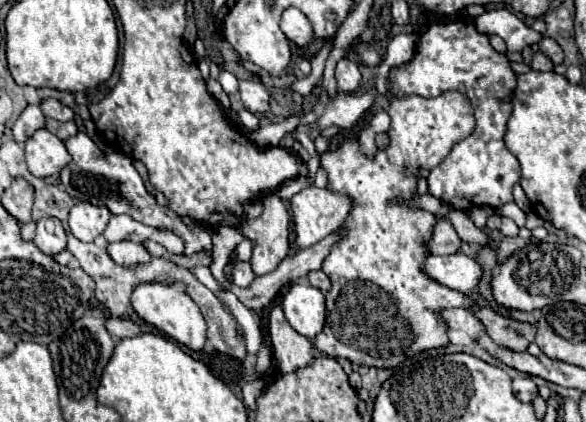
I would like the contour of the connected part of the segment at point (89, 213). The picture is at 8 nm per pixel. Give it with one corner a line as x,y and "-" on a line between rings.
77,202
69,214
69,230
81,242
93,242
107,226
111,212
105,206

